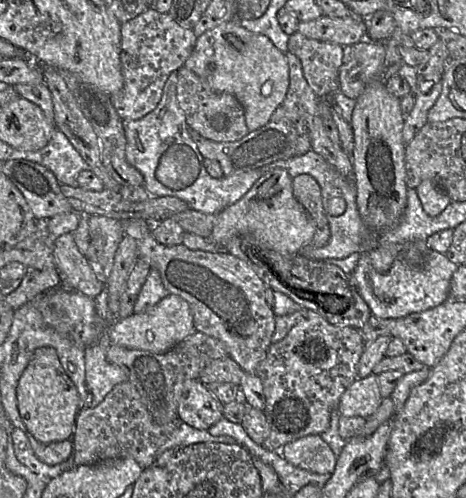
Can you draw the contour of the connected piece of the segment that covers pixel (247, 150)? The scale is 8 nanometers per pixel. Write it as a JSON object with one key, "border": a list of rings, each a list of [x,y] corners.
{"border":[[[282,105],[274,111],[266,125],[249,131],[242,139],[234,142],[216,142],[206,139],[190,127],[189,135],[204,158],[219,162],[223,176],[251,171],[272,162],[293,157],[297,140],[300,137],[293,123],[286,116]]]}

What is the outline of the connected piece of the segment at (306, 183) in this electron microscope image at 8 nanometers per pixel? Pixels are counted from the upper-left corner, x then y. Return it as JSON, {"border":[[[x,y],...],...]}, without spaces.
{"border":[[[300,174],[292,178],[292,188],[295,198],[305,208],[316,226],[315,234],[306,247],[320,248],[324,246],[330,238],[330,231],[323,210],[319,184],[312,176]]]}

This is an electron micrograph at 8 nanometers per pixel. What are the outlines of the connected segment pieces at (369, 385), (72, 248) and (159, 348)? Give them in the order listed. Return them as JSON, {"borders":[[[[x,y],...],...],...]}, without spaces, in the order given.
{"borders":[[[[377,375],[357,378],[342,394],[337,412],[342,417],[373,415],[382,403]]],[[[73,233],[63,234],[54,241],[54,257],[64,288],[95,298],[106,287],[79,251]]],[[[168,294],[156,305],[142,313],[134,312],[126,318],[114,318],[108,327],[111,344],[154,353],[164,353],[170,350],[197,331],[188,303],[174,294]]]]}

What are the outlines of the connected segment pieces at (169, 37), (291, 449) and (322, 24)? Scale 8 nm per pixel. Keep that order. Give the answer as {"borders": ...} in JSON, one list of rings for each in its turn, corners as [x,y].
{"borders":[[[[155,7],[121,25],[120,59],[124,84],[111,100],[123,120],[141,119],[157,107],[169,75],[184,67],[196,41],[193,29],[182,27],[169,13],[161,13]]],[[[308,435],[287,443],[279,451],[290,464],[317,474],[332,473],[337,461],[320,435]]],[[[352,13],[345,17],[324,15],[312,21],[300,21],[297,32],[309,38],[342,46],[368,39],[366,18]]]]}

